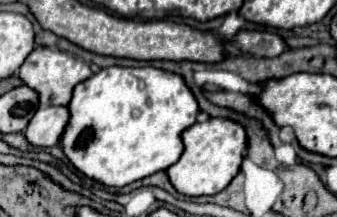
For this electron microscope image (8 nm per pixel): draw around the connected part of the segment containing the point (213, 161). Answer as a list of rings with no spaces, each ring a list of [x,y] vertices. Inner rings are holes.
[[[208,119],[202,123],[194,123],[182,133],[184,139],[184,153],[178,163],[168,169],[170,181],[178,193],[188,197],[202,197],[202,195],[216,195],[228,187],[228,183],[240,171],[242,159],[246,155],[248,137],[246,129],[230,119]]]

